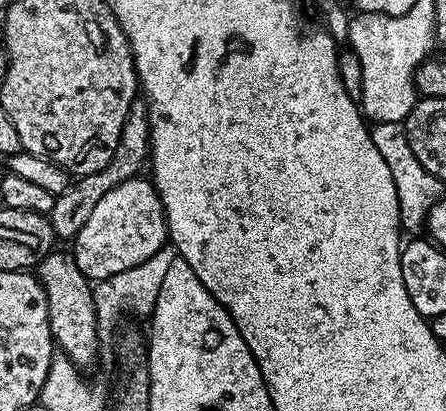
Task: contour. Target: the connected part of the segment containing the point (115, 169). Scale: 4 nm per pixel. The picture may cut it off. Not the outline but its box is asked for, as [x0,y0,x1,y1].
[50,101,151,240]

